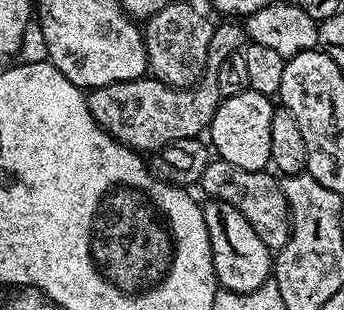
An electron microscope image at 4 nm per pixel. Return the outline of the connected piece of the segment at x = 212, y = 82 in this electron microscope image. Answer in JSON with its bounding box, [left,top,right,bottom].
[86,19,247,151]

